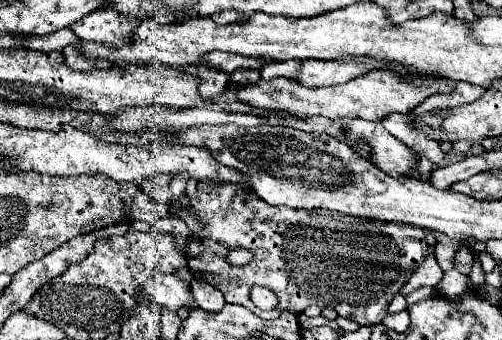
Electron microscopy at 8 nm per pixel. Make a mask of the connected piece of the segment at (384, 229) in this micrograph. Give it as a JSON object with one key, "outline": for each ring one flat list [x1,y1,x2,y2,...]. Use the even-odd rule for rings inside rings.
{"outline":[[197,184,197,188,197,198,181,196,171,204,171,214,177,214,189,226,189,240,185,252,189,268,197,278,215,286,229,304,241,304,261,318,275,318,281,310,301,314,307,306,317,304,321,308,333,306,339,316,351,318,357,324,379,324,385,318,387,304,403,286,403,278,411,278,413,270,425,260,425,240,393,238,393,228,405,228,403,224,363,220,327,210,303,212,293,208,269,206,263,204,259,196,239,196,239,192,235,192,235,188,229,188,229,184,223,184,223,188,211,188,211,184],[237,246,243,246,255,254,251,264,247,264,245,268,233,268,225,262,225,254],[253,286,265,286,273,290,279,298,277,308,269,312,259,310,249,298]]}

